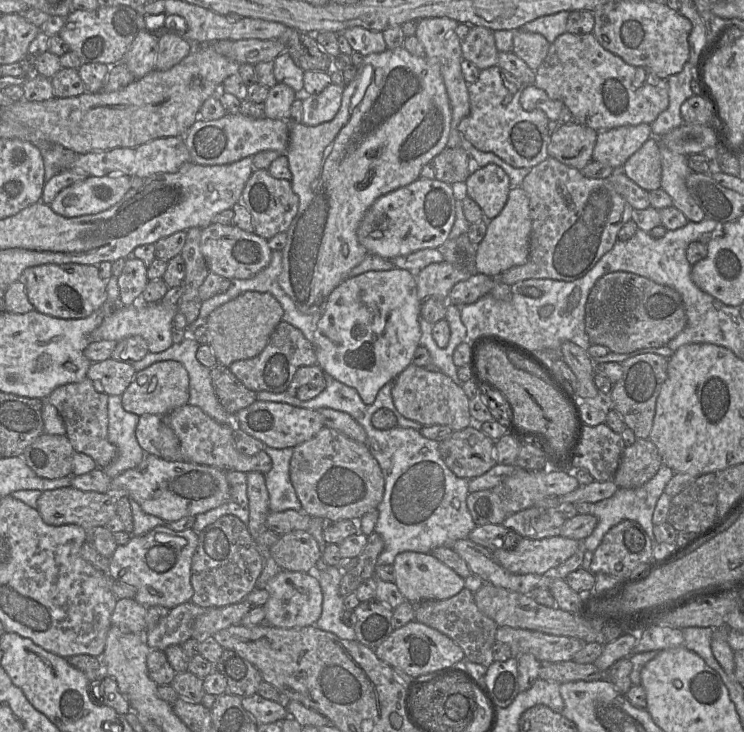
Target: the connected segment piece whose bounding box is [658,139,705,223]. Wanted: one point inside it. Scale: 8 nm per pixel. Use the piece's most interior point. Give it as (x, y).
(675, 170)

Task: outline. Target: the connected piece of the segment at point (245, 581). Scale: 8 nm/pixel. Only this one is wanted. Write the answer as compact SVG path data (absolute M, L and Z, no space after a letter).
M224 515L198 532L198 546L192 559L192 602L205 608L219 608L241 602L256 589L263 569L263 557L247 525L234 515Z

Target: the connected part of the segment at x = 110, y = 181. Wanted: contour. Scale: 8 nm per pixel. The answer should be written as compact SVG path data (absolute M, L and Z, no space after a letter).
M125 174L88 176L61 190L50 207L66 218L96 214L120 202L130 188Z

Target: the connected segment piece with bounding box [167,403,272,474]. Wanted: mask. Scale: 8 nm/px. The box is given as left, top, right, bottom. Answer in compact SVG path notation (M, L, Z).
M186 404L167 415L169 426L177 436L183 461L216 467L225 472L260 472L266 474L272 468L272 460L264 451L248 456L240 453L234 445L235 424L221 424L207 415L199 407Z

